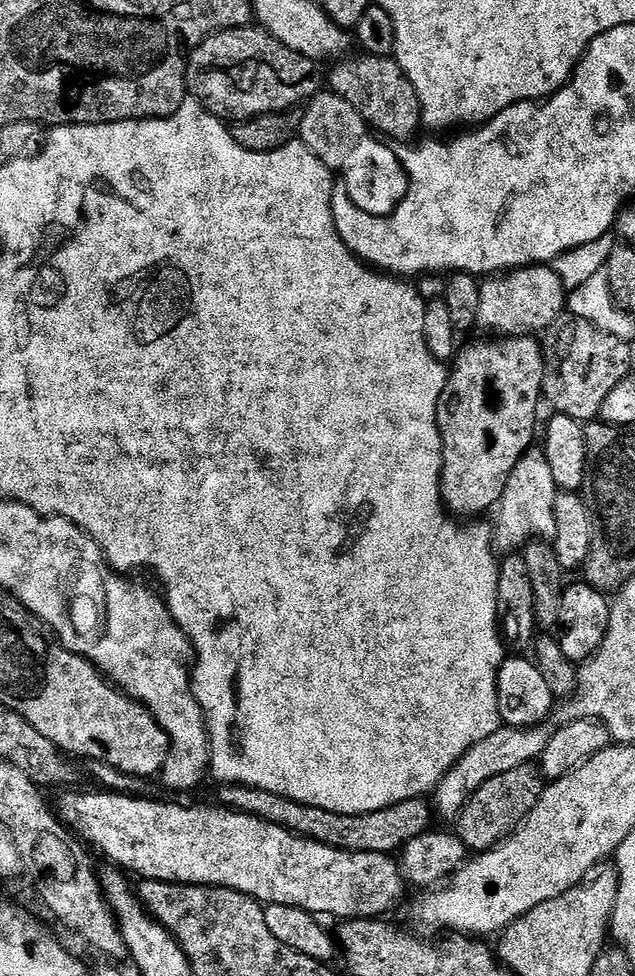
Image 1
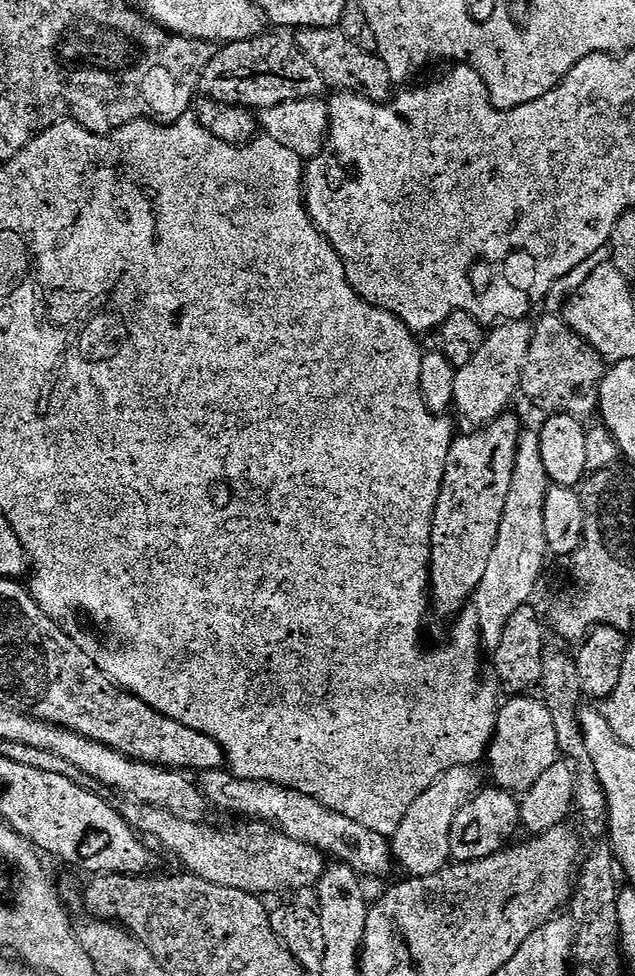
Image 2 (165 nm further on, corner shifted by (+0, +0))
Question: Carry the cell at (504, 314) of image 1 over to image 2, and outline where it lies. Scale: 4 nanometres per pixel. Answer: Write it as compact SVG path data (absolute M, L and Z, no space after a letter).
M527 319L497 323L485 335L484 345L476 351L474 358L470 358L466 366L456 369L454 412L472 424L468 426L487 426L490 421L501 419L512 395L517 395L534 331L533 325L528 323Z

